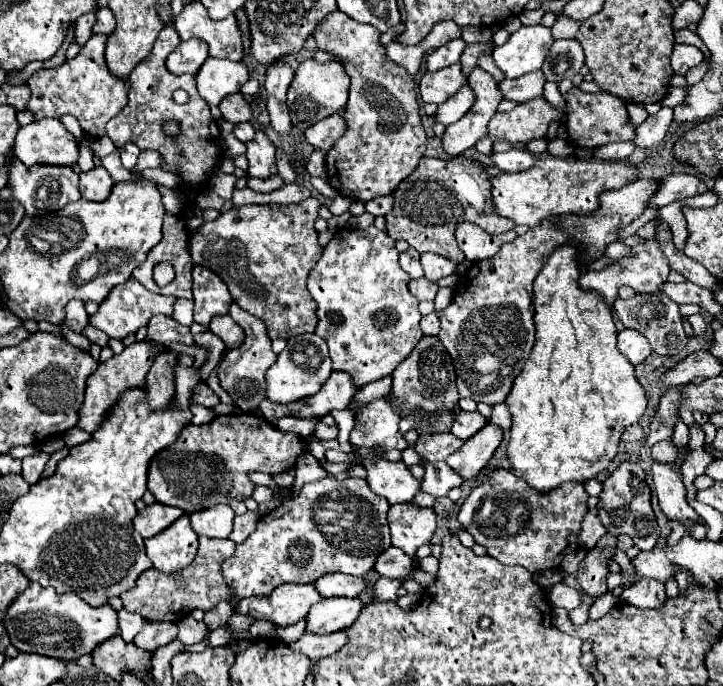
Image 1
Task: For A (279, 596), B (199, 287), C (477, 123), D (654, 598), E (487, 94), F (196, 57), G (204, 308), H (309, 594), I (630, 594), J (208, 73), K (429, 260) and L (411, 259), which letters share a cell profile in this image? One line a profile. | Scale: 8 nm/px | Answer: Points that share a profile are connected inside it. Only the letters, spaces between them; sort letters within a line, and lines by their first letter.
A H
B G
C E
D I
F
J
K
L

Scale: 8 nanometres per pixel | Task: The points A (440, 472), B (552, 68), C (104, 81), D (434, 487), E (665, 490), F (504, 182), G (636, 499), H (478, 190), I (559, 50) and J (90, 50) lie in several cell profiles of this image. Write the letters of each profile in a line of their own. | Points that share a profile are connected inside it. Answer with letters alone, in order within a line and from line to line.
A D
B I
C J
E
F
G
H

